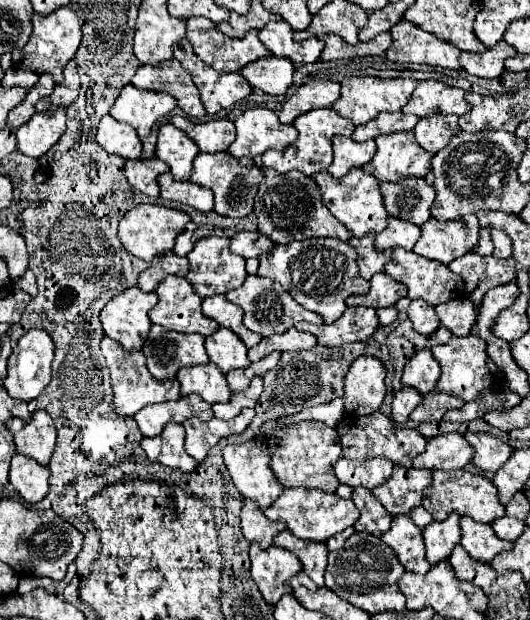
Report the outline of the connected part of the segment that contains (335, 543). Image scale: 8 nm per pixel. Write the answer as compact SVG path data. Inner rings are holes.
M348 527L346 531L342 531L342 533L334 535L334 537L330 537L330 539L326 541L326 547L328 547L328 551L336 551L336 549L340 549L340 547L344 545L346 537L350 537L352 533L354 533L354 529L352 529L352 527Z

